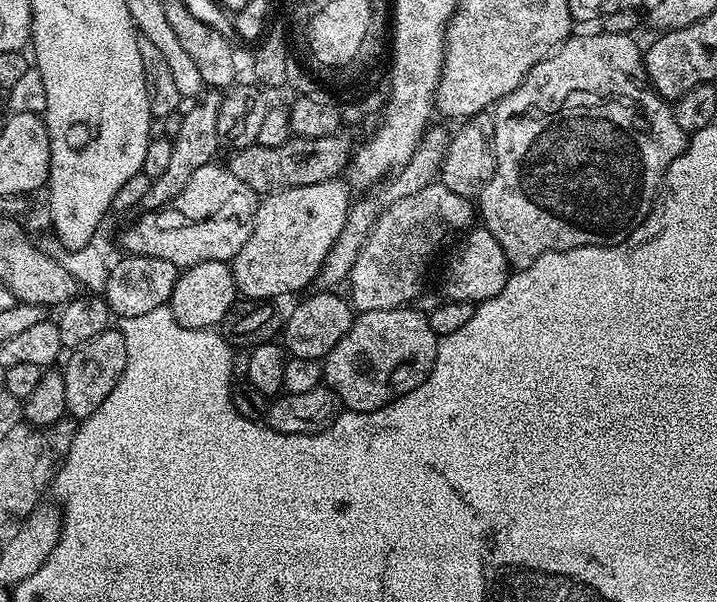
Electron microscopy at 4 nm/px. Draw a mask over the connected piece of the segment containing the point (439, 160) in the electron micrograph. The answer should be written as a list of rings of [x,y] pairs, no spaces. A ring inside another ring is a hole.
[[[433,127],[417,144],[412,157],[401,165],[394,173],[385,177],[379,186],[365,200],[360,200],[351,205],[346,216],[346,226],[342,226],[342,234],[338,236],[338,242],[326,254],[326,262],[320,267],[320,272],[314,281],[315,287],[320,290],[335,290],[351,277],[354,270],[354,262],[358,262],[358,254],[370,238],[372,227],[378,222],[378,218],[384,213],[385,208],[389,208],[394,202],[422,190],[428,184],[433,183],[441,175],[441,165],[444,162],[445,149],[449,144],[449,137],[442,129]],[[432,132],[432,133],[431,133]],[[377,191],[377,192],[376,192]],[[376,192],[376,193],[375,193]]]

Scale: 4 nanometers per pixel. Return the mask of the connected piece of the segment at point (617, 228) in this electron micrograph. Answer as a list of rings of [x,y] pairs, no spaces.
[[[592,32],[589,36],[573,34],[544,60],[539,60],[526,74],[526,78],[510,94],[503,96],[494,105],[493,122],[493,158],[496,159],[493,176],[482,188],[478,196],[478,216],[483,227],[498,238],[498,246],[506,254],[509,265],[519,270],[529,268],[536,259],[547,252],[565,252],[571,248],[582,246],[610,246],[626,239],[639,224],[652,212],[652,205],[664,182],[664,175],[674,162],[688,147],[689,133],[678,126],[678,118],[674,118],[672,104],[656,93],[648,82],[648,72],[644,68],[644,52],[628,36],[620,32]]]

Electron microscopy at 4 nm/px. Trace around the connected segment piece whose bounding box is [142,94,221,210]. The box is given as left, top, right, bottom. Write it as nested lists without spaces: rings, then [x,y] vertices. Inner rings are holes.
[[[204,94],[199,97],[191,105],[192,108],[184,117],[179,117],[180,125],[176,128],[175,139],[172,140],[173,154],[167,169],[163,171],[162,176],[153,179],[150,190],[147,191],[143,200],[143,207],[148,210],[163,208],[165,204],[169,204],[174,198],[178,198],[178,194],[182,194],[182,190],[186,190],[186,186],[190,182],[190,178],[194,178],[197,170],[202,170],[202,166],[213,163],[217,159],[216,148],[221,147],[218,138],[218,110],[220,109],[221,97],[216,94]]]

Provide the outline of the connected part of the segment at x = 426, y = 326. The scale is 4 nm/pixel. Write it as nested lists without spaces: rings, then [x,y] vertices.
[[[415,307],[387,308],[359,313],[353,319],[350,330],[330,350],[322,361],[323,383],[334,394],[338,394],[341,405],[350,412],[373,412],[385,408],[387,404],[404,396],[427,381],[430,370],[436,361],[438,337],[430,326],[427,315],[417,312]]]

